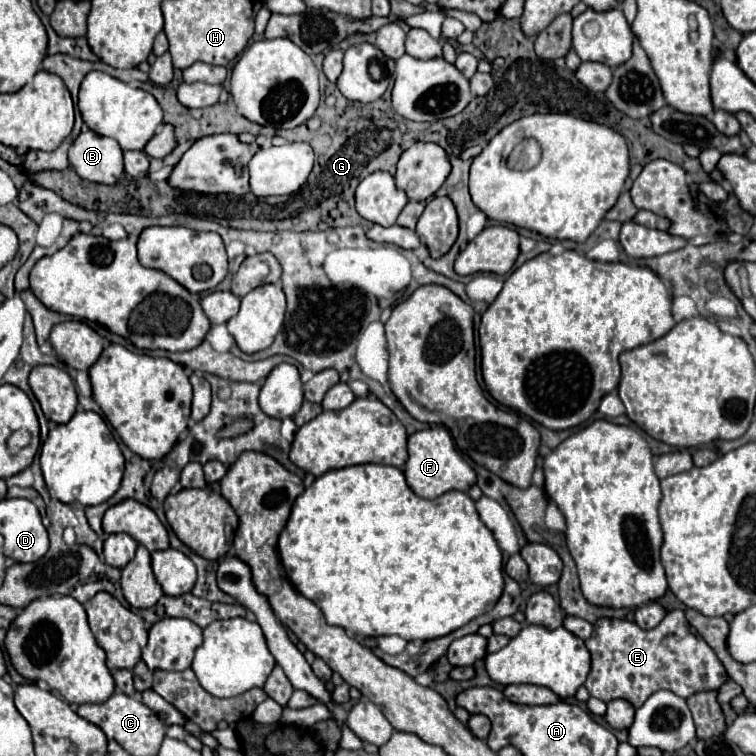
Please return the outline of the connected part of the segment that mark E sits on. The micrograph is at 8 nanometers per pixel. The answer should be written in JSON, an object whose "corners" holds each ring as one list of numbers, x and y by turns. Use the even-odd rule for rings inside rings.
{"corners":[[671,610,663,622,651,630,643,630,629,620,599,618,585,646,591,652,591,672,585,688,603,702,623,698,639,708,659,688,689,698,697,692,719,690,729,678,711,646,691,630,683,610]]}

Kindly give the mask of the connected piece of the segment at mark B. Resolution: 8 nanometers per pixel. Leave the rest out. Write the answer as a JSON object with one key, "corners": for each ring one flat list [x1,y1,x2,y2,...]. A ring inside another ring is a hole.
{"corners":[[83,130,69,148,69,164,83,180,115,184,123,174,123,152,117,140]]}

